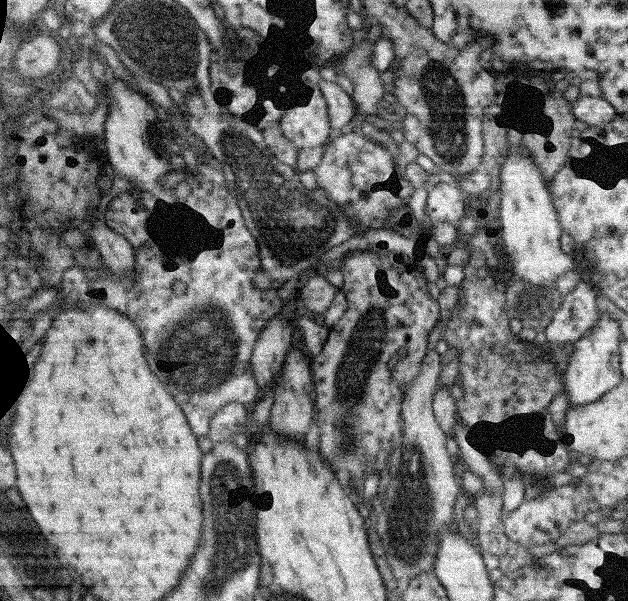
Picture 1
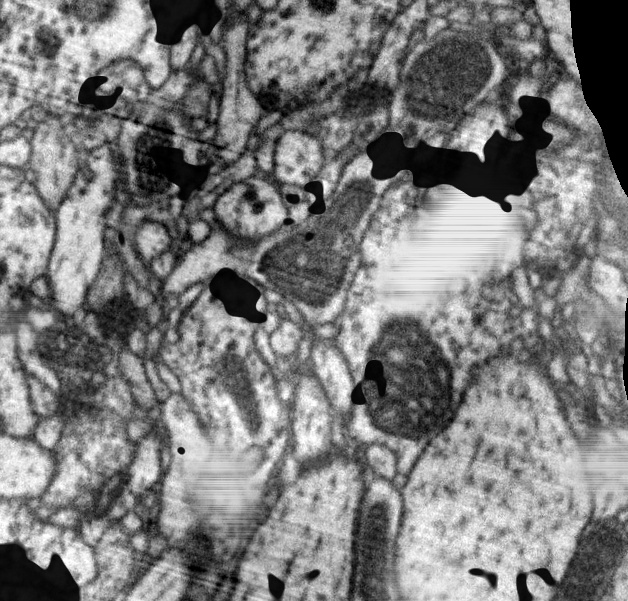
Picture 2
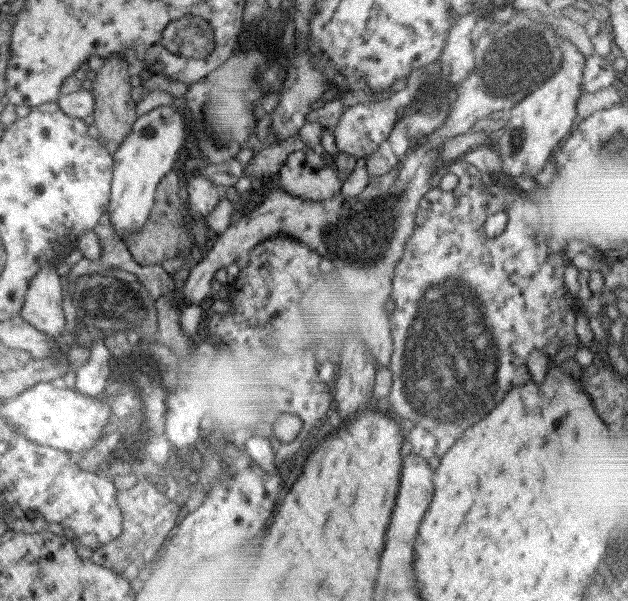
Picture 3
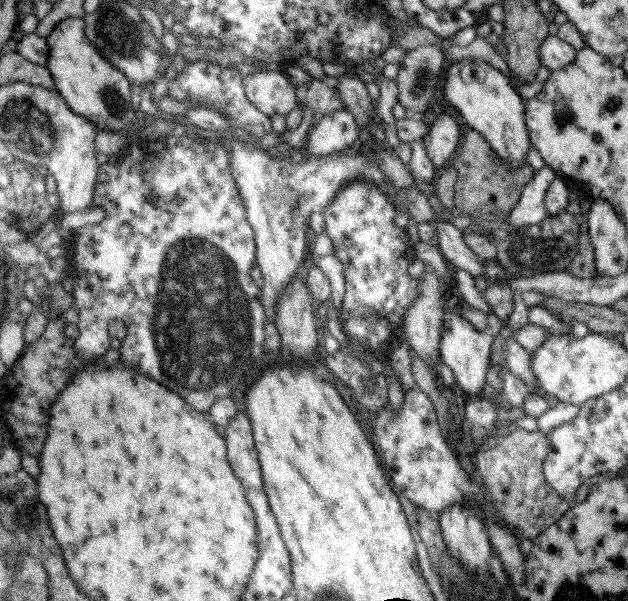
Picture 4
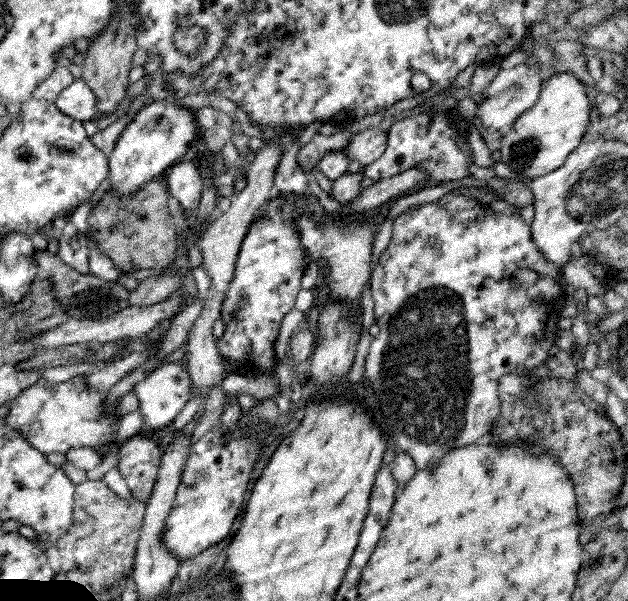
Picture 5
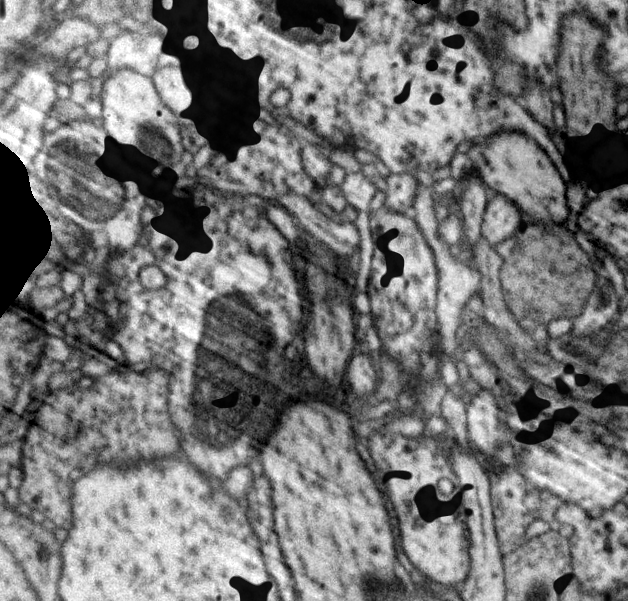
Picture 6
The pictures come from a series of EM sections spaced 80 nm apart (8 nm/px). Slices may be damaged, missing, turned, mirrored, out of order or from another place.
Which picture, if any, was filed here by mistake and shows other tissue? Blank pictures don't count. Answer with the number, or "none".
none

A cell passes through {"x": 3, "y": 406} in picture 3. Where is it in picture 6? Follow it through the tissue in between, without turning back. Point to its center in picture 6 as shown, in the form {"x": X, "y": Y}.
{"x": 571, "y": 465}

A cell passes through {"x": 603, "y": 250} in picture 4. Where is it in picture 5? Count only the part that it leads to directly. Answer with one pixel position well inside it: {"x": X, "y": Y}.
{"x": 13, "y": 268}

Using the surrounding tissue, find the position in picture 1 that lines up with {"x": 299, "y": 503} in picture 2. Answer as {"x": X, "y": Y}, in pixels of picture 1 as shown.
{"x": 309, "y": 463}

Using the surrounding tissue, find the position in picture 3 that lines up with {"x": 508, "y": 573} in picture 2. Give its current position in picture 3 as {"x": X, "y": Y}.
{"x": 538, "y": 563}

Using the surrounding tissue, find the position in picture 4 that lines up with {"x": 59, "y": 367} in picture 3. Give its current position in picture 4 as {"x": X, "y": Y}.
{"x": 589, "y": 315}

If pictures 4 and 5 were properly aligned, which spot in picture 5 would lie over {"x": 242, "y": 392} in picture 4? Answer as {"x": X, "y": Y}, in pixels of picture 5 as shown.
{"x": 384, "y": 448}

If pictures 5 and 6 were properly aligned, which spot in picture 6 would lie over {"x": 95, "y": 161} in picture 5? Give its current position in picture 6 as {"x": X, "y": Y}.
{"x": 587, "y": 214}

